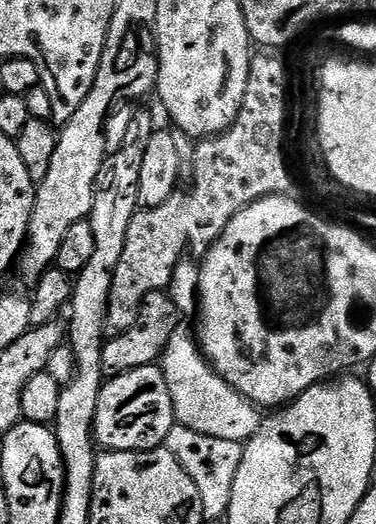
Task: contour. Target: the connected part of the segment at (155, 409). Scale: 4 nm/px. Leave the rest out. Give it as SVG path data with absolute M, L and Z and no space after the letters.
M154 364L112 375L102 385L93 421L93 437L96 445L105 450L155 450L164 447L167 432L171 432L174 424L171 392L167 388L167 380L163 376L160 365Z

